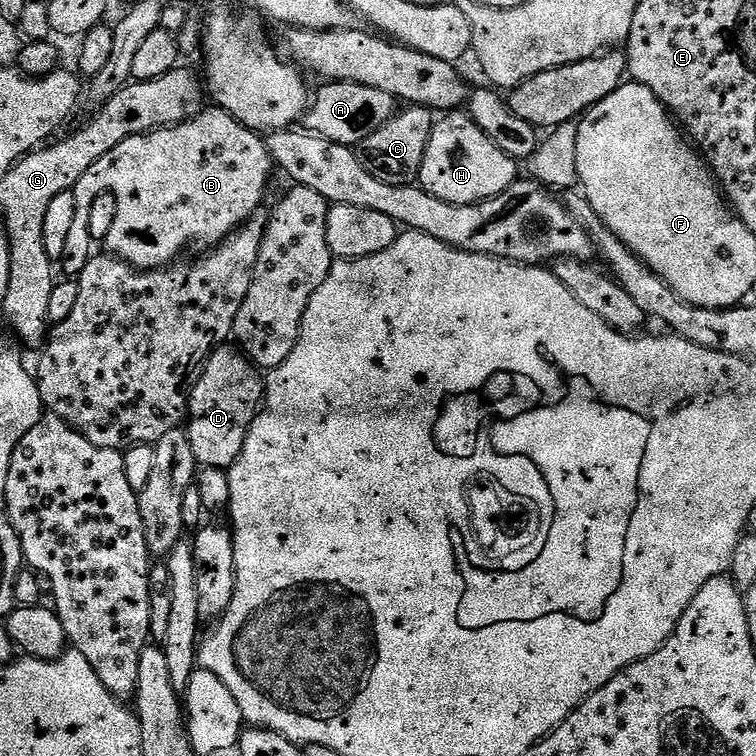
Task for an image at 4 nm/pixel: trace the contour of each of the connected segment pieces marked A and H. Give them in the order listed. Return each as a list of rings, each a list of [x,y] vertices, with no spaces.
[[[328,82],[320,93],[315,93],[314,103],[304,114],[303,127],[310,132],[317,132],[322,138],[330,138],[335,144],[358,146],[374,130],[386,126],[390,118],[398,111],[398,101],[395,96],[386,94],[386,90],[374,90],[361,84],[346,84],[343,82]]]
[[[453,110],[441,115],[432,125],[430,142],[426,146],[426,158],[422,158],[422,170],[418,184],[442,202],[481,204],[483,200],[492,200],[498,194],[502,194],[517,180],[516,168],[518,168],[517,161],[502,150],[498,150],[498,146],[494,146],[492,139],[472,121],[471,116],[463,111]]]

